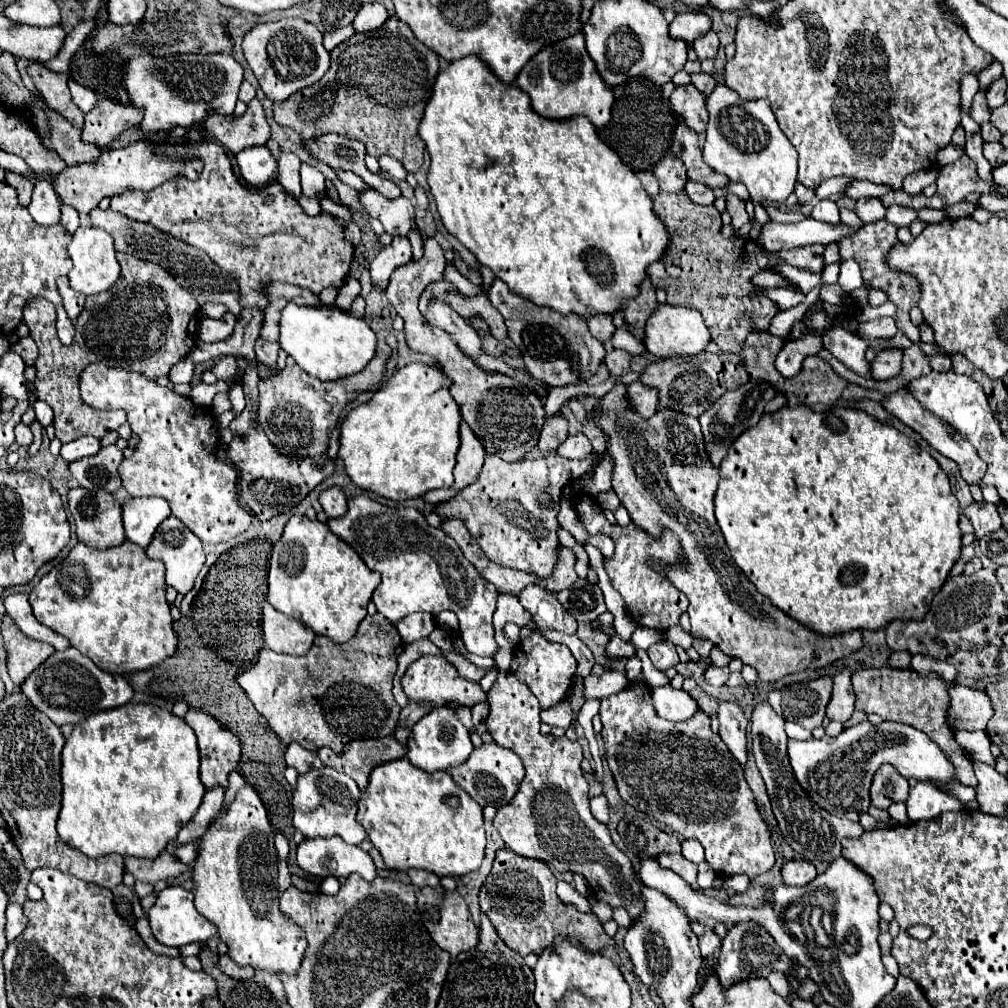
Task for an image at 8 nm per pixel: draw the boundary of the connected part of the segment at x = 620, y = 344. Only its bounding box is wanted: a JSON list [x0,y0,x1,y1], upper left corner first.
[611,327,643,355]

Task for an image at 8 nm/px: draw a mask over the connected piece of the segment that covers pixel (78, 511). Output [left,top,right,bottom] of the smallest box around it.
[69,487,125,549]

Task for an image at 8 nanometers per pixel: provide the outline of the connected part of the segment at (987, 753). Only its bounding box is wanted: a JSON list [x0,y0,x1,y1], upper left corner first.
[955,731,995,767]

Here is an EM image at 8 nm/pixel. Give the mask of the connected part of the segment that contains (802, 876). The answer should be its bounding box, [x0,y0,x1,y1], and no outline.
[781,859,817,885]

